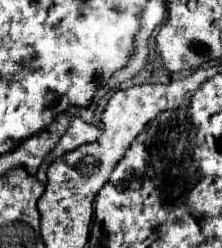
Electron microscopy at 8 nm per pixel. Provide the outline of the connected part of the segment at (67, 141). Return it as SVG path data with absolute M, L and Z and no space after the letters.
M74 117L74 119L70 121L68 131L64 133L64 137L60 139L60 143L56 145L56 149L54 149L54 151L44 159L44 163L40 165L40 169L38 169L38 173L36 173L36 179L38 179L40 183L46 183L46 169L50 167L52 161L56 161L56 159L62 157L64 153L68 153L68 151L72 151L72 149L76 149L76 147L80 147L80 145L84 145L84 143L94 143L100 135L102 135L102 129L100 129L98 125L90 125L90 123L82 121L80 117Z

